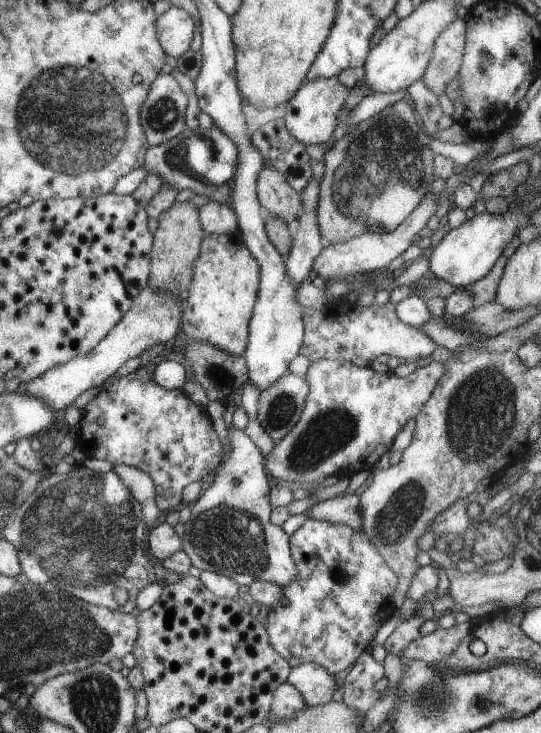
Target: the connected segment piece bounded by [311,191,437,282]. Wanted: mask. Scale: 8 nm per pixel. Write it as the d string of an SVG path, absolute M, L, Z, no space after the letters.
M431 193L418 200L417 206L410 210L404 219L392 230L385 231L372 228L359 236L353 237L344 243L325 244L321 252L311 264L311 277L319 276L324 281L350 280L357 274L367 274L371 270L388 268L389 262L399 256L417 237L417 232L427 224L427 220L435 214L437 198Z

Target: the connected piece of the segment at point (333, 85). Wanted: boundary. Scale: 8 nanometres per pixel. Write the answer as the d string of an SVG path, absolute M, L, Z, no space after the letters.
M337 77L313 78L297 89L297 92L285 103L285 128L291 138L303 145L323 144L329 142L337 123L337 112L341 108L349 89L345 88Z

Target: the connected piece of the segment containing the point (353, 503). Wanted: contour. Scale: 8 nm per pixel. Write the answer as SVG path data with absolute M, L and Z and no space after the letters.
M354 493L337 495L324 501L319 501L302 512L306 518L319 521L343 524L353 530L361 531L361 516L359 516L359 496Z

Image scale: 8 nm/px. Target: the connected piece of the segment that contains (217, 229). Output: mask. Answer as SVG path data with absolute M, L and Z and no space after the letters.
M213 201L199 207L199 224L205 235L229 234L238 230L237 216L230 206Z

